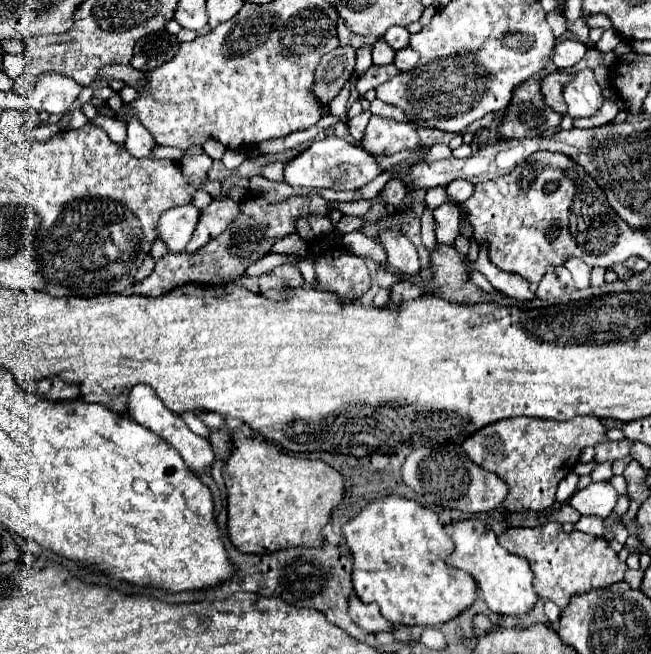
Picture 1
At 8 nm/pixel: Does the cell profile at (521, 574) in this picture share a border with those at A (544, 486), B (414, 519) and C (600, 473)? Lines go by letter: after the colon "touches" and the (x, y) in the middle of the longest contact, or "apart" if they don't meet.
A: apart
B: touches (465, 573)
C: apart

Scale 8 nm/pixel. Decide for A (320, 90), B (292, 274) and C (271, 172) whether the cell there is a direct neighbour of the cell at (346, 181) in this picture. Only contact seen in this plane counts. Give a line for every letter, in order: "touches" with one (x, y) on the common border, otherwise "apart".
A: apart
B: apart
C: touches (282, 172)

